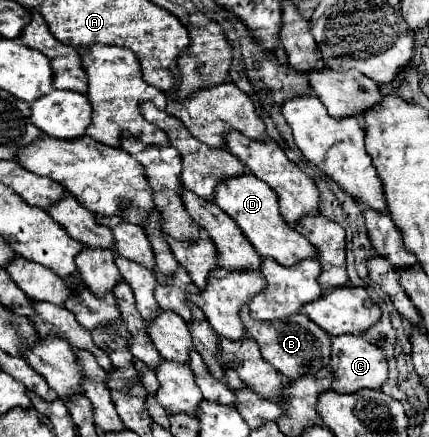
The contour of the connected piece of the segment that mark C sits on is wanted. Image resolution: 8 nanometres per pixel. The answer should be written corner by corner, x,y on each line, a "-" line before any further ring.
337,336
333,338
333,350
331,350
331,364
333,364
333,390
341,392
341,394
349,394
349,392
357,392
361,388
371,388
371,390
379,390
383,386
383,382
387,380
387,358
383,354
383,350
371,342
367,342
361,336

